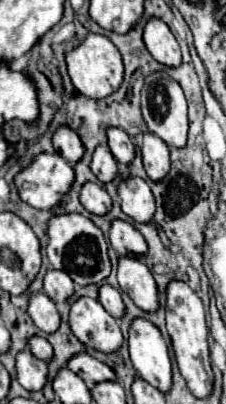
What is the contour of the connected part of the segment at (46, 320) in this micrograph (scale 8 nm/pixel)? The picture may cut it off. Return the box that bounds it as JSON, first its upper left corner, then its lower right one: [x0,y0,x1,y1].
[27,292,59,332]

